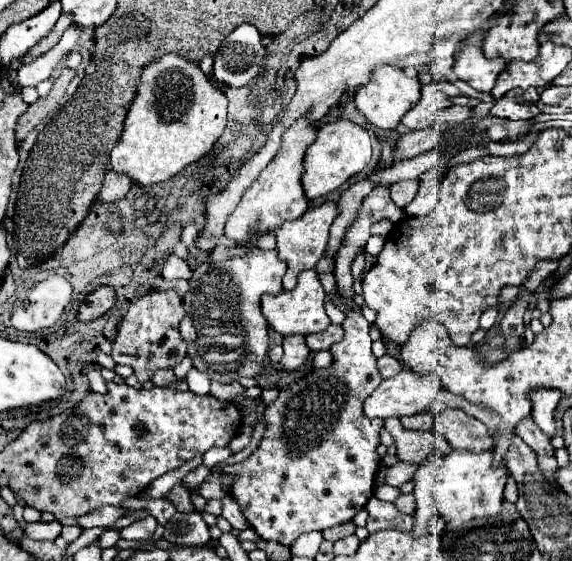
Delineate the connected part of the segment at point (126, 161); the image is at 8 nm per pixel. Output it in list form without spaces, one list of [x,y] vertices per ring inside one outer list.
[[[165,54],[159,60],[147,64],[141,72],[135,98],[123,122],[123,132],[119,142],[109,154],[111,168],[119,174],[127,174],[141,186],[151,186],[165,182],[175,176],[185,166],[197,162],[201,156],[211,152],[213,144],[221,136],[227,122],[227,98],[225,94],[201,72],[197,62],[183,58],[179,54]]]

